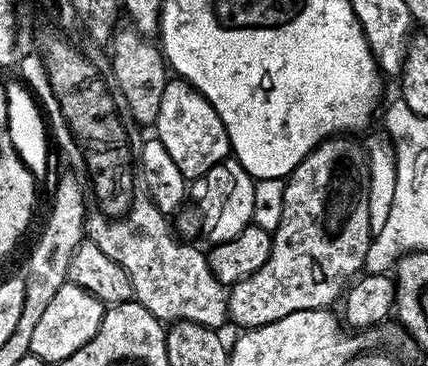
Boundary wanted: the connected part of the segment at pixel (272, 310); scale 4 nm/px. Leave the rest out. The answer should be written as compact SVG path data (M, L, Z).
M338 135L320 141L292 173L284 178L283 219L273 235L271 255L259 271L235 283L227 293L228 320L238 325L238 330L263 327L291 315L295 311L329 309L332 301L346 292L347 286L364 270L371 234L369 231L369 190L367 188L367 158L365 150L353 142L349 135Z

